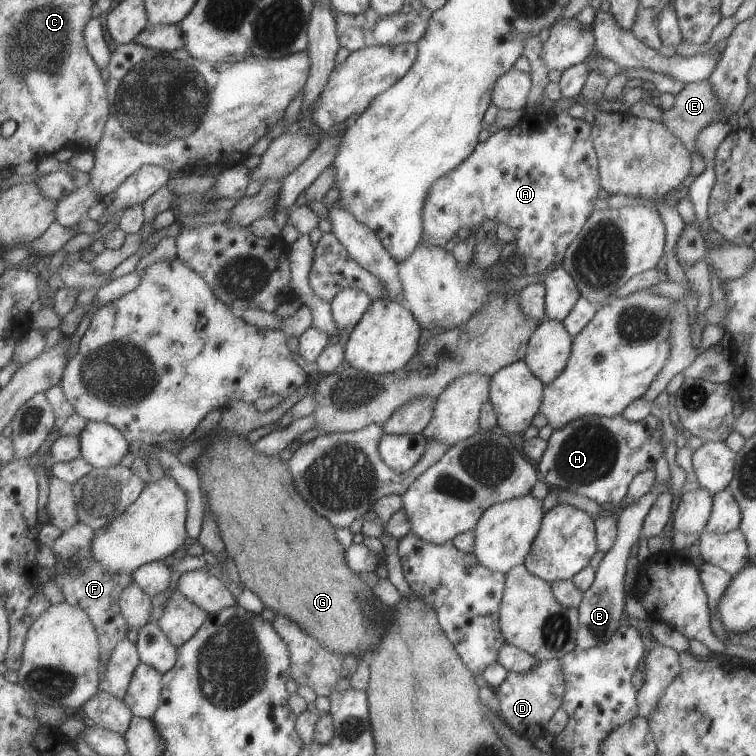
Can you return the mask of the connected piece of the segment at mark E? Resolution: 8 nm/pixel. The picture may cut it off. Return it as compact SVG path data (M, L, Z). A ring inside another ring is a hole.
M708 78L685 84L672 100L673 106L662 110L661 124L693 154L698 133L712 123L725 122L721 104L715 100Z

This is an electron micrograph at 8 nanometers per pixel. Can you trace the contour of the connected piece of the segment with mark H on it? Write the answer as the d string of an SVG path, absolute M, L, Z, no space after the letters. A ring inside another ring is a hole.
M616 415L613 417L583 416L555 429L547 438L547 448L537 464L537 473L549 489L568 491L593 500L599 506L614 502L619 504L627 494L627 488L635 474L651 468L664 454L662 425L658 417L648 415L639 422L629 422Z

